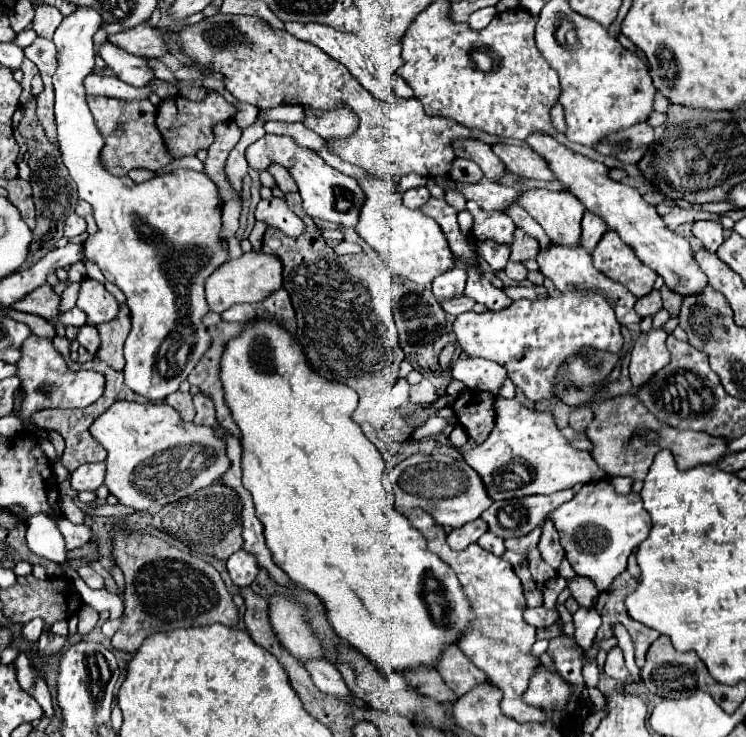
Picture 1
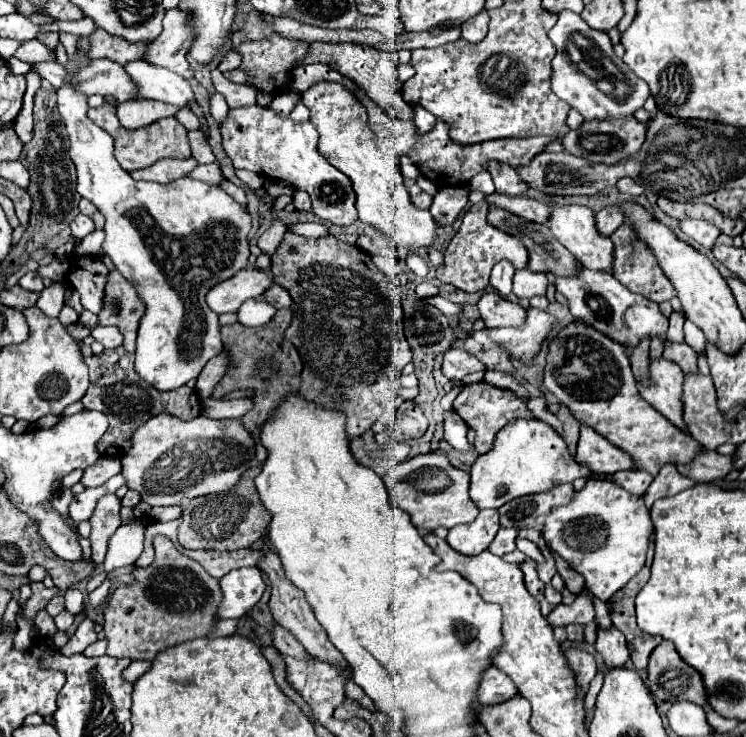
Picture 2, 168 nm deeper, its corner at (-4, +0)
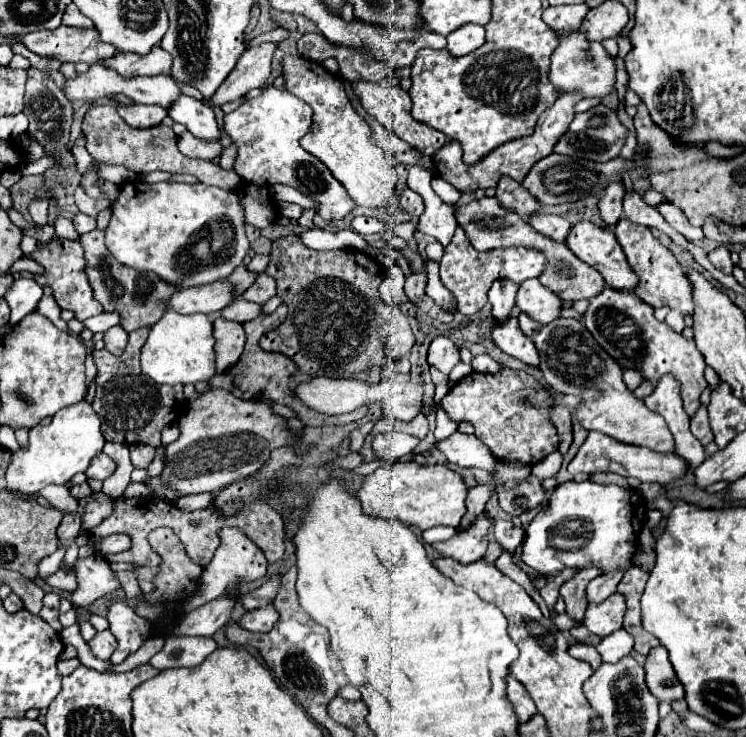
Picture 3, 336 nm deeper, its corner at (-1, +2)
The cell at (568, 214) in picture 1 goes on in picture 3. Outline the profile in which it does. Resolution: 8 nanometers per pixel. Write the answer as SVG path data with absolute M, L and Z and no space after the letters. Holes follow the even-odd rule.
M588 220L576 222L576 224L572 226L572 230L570 230L570 234L566 236L566 246L568 246L582 262L586 262L586 264L592 266L594 270L598 270L598 272L604 276L604 280L606 280L606 284L608 284L610 288L616 288L616 290L632 290L634 284L638 282L638 278L636 278L636 274L630 270L630 266L628 266L628 262L626 262L626 256L624 256L624 252L622 252L622 248L620 248L620 244L618 244L618 240L616 240L616 236L614 236L612 230L602 228L602 226L598 226L598 224L592 224L592 222L588 222Z

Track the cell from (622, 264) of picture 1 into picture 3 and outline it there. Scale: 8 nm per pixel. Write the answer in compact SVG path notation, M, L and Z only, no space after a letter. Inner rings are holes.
M620 218L620 222L614 228L614 234L626 254L626 260L630 264L630 268L634 270L634 274L638 276L638 284L634 286L634 294L644 300L646 304L660 308L660 306L670 306L680 310L682 314L690 314L694 312L694 304L692 304L692 288L690 282L684 276L682 266L678 264L678 260L672 256L672 252L662 246L650 232L650 228L630 222L626 218Z

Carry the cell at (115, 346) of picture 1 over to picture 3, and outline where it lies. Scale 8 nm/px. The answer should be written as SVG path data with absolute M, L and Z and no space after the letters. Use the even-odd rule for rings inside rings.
M92 230L80 238L80 244L84 246L86 256L86 274L90 280L90 286L94 290L94 298L102 304L106 312L118 312L122 316L120 326L126 328L126 332L134 332L138 328L152 326L162 312L166 310L164 304L172 296L174 286L166 284L152 272L140 272L132 270L128 266L122 266L114 260L114 256L104 246L104 232Z

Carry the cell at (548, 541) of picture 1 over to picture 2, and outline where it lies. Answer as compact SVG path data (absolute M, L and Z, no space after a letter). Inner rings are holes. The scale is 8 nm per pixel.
M553 554L555 562L557 562L557 572L561 574L561 578L565 580L565 588L571 594L581 594L585 590L585 578L581 574L577 574L563 558L557 558L557 554Z

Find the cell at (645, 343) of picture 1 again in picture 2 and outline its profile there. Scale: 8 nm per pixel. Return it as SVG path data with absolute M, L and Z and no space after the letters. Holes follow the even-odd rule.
M665 358L653 360L651 384L647 388L639 384L639 392L673 426L687 432L687 424L683 420L683 374L679 366L665 362Z

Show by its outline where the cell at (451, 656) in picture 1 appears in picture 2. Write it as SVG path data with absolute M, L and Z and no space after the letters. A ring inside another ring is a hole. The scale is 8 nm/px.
M491 666L485 672L485 678L481 680L481 690L479 690L481 704L483 706L501 704L513 696L517 696L517 688L515 688L513 680L505 672L501 672L499 668Z

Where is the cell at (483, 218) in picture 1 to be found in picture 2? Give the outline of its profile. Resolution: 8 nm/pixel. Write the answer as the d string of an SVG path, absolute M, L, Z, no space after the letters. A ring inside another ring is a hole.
M487 204L477 206L475 212L473 212L473 206L467 208L459 232L453 236L449 248L445 250L443 264L437 268L437 280L439 282L451 284L451 286L455 286L455 288L459 288L463 292L475 294L475 292L483 292L489 286L491 268L499 260L511 260L515 270L527 268L527 262L529 262L527 248L517 238L489 226L485 222L485 214L487 214Z

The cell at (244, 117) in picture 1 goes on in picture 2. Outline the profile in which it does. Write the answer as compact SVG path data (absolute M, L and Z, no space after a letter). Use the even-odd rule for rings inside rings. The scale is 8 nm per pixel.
M217 68L211 70L211 76L213 76L213 86L215 86L215 90L225 96L229 108L239 108L239 106L255 104L255 94L257 94L257 90L255 90L253 86L233 84L233 82L229 82L227 78L223 78L223 74L221 74Z

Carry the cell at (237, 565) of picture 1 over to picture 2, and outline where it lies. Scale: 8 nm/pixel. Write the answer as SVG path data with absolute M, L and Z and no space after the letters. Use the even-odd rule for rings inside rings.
M257 566L231 570L221 578L219 584L223 592L223 600L217 608L219 620L227 620L227 618L239 620L259 602L259 598L265 592L261 570Z

